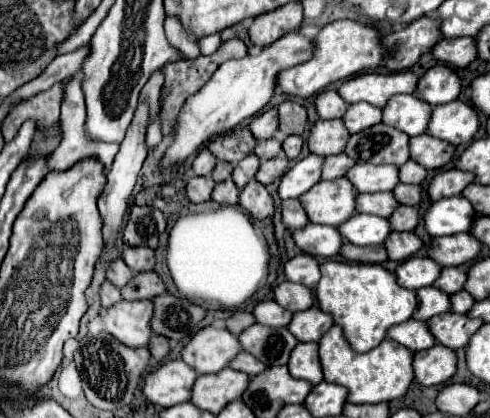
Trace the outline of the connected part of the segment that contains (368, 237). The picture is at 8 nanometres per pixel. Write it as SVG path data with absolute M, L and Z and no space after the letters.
M355 214L345 224L339 226L341 236L357 246L373 246L385 244L389 234L393 232L387 218L373 216L373 214Z

